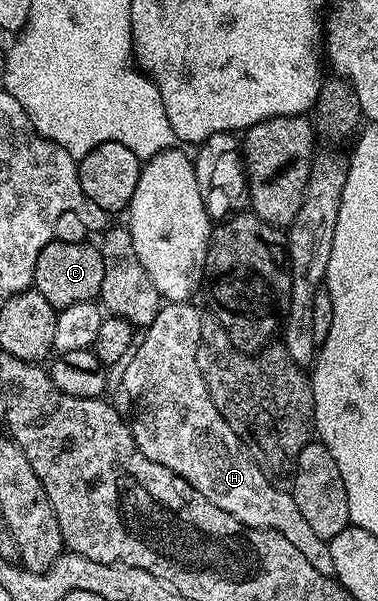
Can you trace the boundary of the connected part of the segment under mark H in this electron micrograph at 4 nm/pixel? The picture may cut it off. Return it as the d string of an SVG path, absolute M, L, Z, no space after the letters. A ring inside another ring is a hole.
M191 302L164 303L159 313L153 318L153 322L145 328L129 359L122 365L123 388L127 391L132 406L135 407L135 420L130 421L131 433L141 454L173 470L181 478L185 478L185 482L189 482L201 495L209 498L213 506L225 510L225 514L237 518L237 522L241 522L247 528L268 528L277 530L277 534L285 534L285 538L293 542L294 548L315 569L321 570L321 574L326 576L334 576L328 541L313 534L309 522L305 522L301 510L297 510L297 502L291 497L290 491L267 477L259 463L251 457L251 452L243 439L231 429L229 422L225 422L225 418L221 418L217 406L213 406L213 398L197 366L197 350L203 316L193 305L194 303Z

